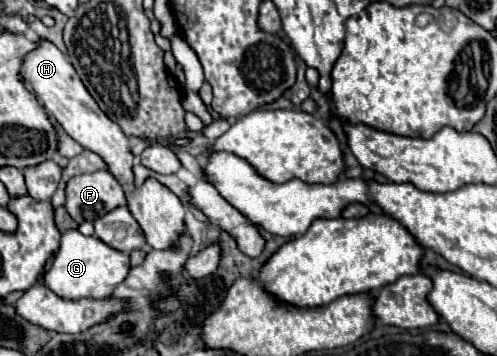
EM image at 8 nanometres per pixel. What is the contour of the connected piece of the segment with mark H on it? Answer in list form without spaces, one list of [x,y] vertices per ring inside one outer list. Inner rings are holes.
[[[39,41],[39,47],[27,55],[23,63],[23,75],[25,81],[35,89],[39,101],[43,107],[57,119],[57,123],[67,131],[69,137],[73,137],[83,149],[89,149],[97,153],[105,163],[111,175],[115,175],[123,187],[135,185],[133,175],[133,151],[129,137],[123,133],[123,129],[111,121],[95,103],[95,99],[85,89],[83,81],[79,79],[73,65],[67,61],[67,57],[49,41]]]

